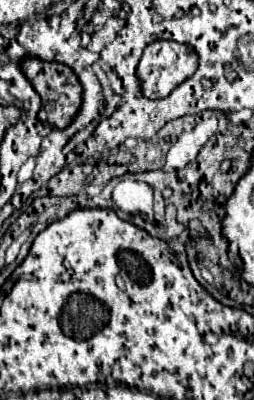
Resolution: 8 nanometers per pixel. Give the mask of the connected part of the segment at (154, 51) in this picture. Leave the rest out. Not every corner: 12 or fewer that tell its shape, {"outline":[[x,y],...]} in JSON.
{"outline":[[156,40],[138,64],[144,96],[166,98],[188,80],[198,54]]}

